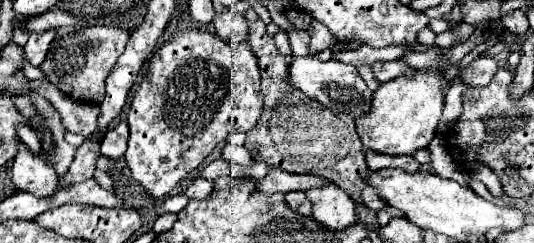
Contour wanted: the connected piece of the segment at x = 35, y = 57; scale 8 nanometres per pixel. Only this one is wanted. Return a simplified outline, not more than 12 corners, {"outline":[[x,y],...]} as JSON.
{"outline":[[56,29],[32,33],[24,45],[26,61],[40,65]]}

